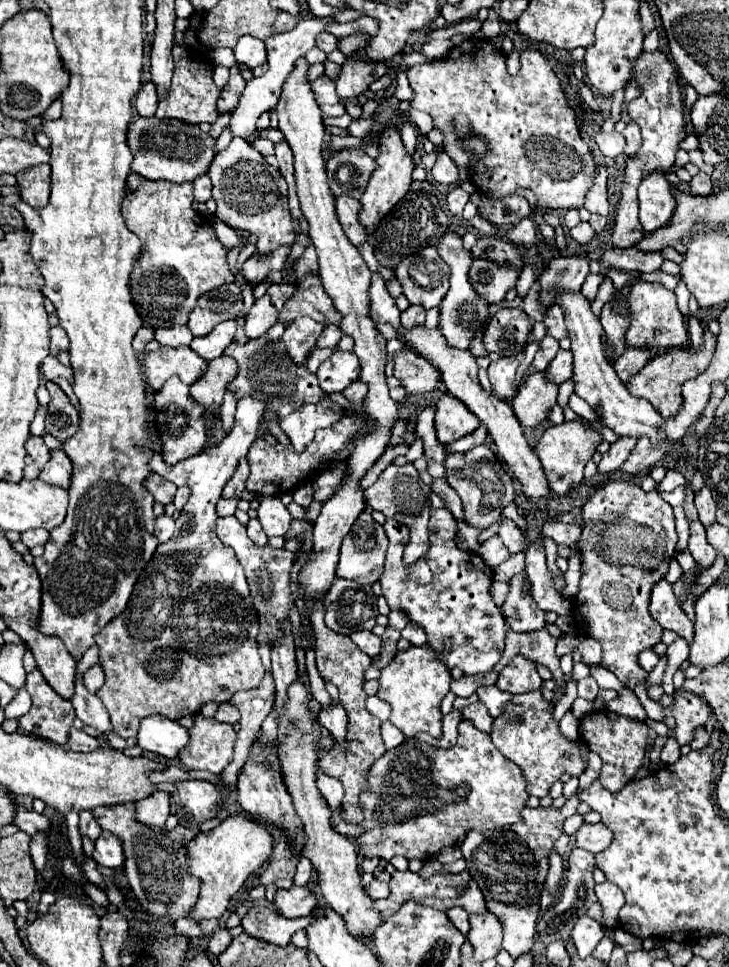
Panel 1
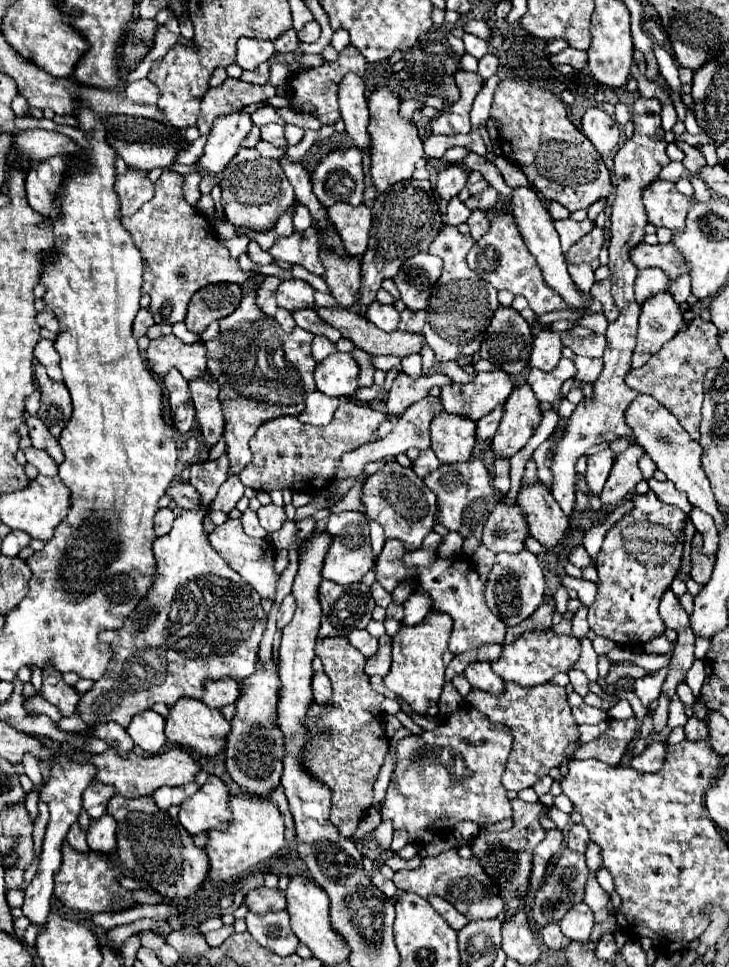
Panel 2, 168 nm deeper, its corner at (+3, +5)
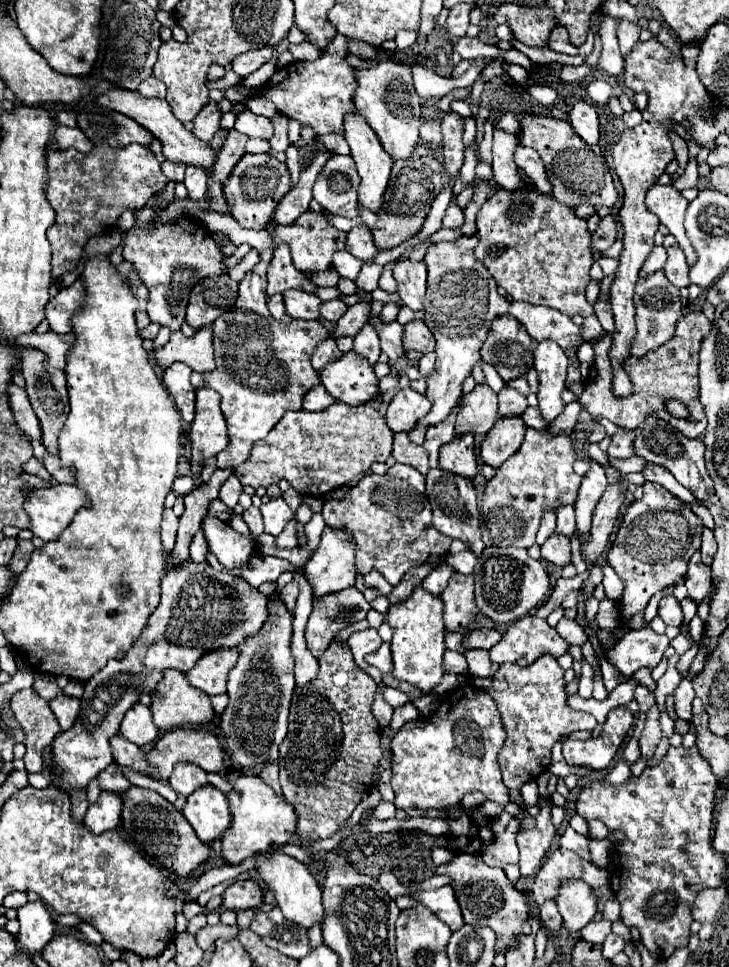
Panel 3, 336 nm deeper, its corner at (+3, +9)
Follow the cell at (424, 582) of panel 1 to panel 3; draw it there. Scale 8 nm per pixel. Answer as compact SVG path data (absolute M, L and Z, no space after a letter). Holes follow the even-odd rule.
M453 572L449 578L447 588L441 594L445 604L445 630L447 632L471 632L471 630L493 630L497 624L487 620L479 608L475 608L475 594L473 594L473 580L475 574L459 574Z

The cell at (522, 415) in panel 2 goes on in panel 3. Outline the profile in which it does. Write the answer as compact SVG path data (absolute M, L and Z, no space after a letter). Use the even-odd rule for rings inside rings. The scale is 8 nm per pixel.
M521 416L513 418L499 418L491 432L487 432L485 440L481 442L481 458L485 464L501 466L523 442L523 436L527 432L527 424Z

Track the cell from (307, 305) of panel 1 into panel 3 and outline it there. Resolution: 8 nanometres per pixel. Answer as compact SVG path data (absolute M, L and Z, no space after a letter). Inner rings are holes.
M413 320L413 322L405 324L403 348L405 350L417 350L417 352L425 354L425 352L431 352L435 348L435 338L421 320Z

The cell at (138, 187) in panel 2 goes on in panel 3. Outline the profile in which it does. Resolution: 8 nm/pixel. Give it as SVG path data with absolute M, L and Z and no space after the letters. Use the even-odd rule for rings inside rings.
M101 144L101 146L95 146L89 154L83 154L75 148L49 150L47 152L47 176L49 176L49 182L45 188L45 196L53 204L53 210L57 214L55 224L47 232L51 248L53 248L53 260L51 260L51 264L53 264L51 276L53 278L59 278L65 272L75 272L79 258L83 254L83 248L89 238L105 234L109 228L113 228L117 218L125 210L143 208L143 204L147 204L147 200L155 192L161 192L169 182L169 178L161 172L161 164L155 160L153 152L145 146L139 146L139 144L131 144L127 148L111 148L111 146Z

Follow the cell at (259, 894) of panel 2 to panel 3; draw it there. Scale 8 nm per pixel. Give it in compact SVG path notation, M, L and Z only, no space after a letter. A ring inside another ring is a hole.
M255 880L235 882L223 894L223 908L229 910L257 910L263 904L263 890Z

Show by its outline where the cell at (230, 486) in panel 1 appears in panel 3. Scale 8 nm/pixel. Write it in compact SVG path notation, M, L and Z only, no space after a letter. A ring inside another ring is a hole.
M261 250L261 262L245 274L245 278L239 282L239 298L231 312L225 312L215 320L213 328L213 346L215 346L215 370L207 374L191 374L191 382L195 388L213 388L221 396L221 410L227 420L227 432L229 432L229 444L227 448L217 456L217 466L219 468L237 468L241 466L251 452L251 446L257 440L263 440L269 430L283 418L285 412L289 410L301 410L303 408L303 396L319 384L319 372L311 368L311 354L313 348L329 336L329 332L319 324L311 320L295 320L291 316L283 316L283 320L275 320L269 314L267 308L267 266L271 262L273 252L271 250Z

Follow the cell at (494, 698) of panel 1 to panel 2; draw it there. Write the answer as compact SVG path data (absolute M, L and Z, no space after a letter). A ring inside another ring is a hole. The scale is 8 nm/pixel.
M471 662L465 668L465 676L467 676L467 680L473 688L479 688L479 690L485 690L485 692L491 692L491 694L499 694L503 690L503 684L505 684L491 670L489 662Z

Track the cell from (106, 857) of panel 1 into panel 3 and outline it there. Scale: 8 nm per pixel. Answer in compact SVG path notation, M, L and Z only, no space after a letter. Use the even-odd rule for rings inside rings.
M101 792L99 800L89 806L83 824L93 834L103 834L109 830L117 830L121 814L121 796L113 792Z

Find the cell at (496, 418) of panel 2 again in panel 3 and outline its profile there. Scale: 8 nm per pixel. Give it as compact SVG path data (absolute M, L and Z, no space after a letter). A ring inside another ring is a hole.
M505 386L505 388L499 392L499 410L497 410L497 418L523 414L525 408L527 408L527 400L525 400L525 396L521 396L517 390Z

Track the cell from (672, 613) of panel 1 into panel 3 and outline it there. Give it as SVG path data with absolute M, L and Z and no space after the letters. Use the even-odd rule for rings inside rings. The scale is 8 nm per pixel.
M665 596L659 604L659 616L667 626L681 626L683 624L683 610L675 596Z

